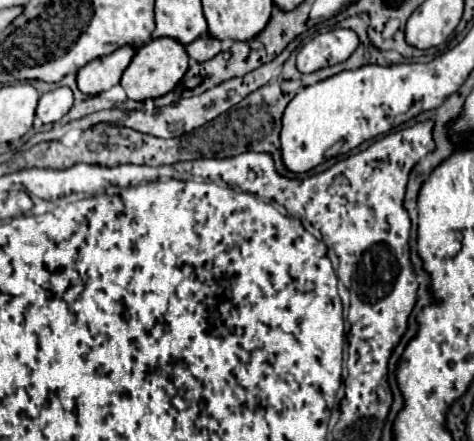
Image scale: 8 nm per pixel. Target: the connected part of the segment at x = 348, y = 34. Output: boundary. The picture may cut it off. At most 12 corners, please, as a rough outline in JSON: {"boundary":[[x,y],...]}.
{"boundary":[[332,29],[298,51],[298,71],[342,63],[358,47],[350,29]]}

